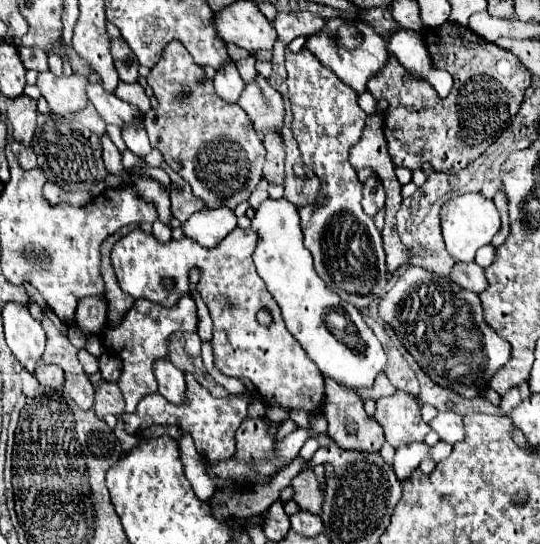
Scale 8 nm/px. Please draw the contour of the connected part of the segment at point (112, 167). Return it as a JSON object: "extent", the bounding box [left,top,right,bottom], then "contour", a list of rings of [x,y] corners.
{"extent":[101,134,123,174],"contour":[[[105,134],[101,138],[103,142],[103,162],[105,162],[105,168],[109,174],[119,174],[123,172],[123,164],[121,164],[121,152],[115,148],[115,144],[109,140],[109,136]]]}

